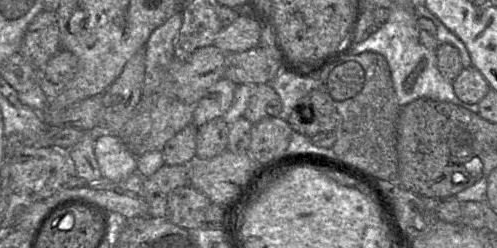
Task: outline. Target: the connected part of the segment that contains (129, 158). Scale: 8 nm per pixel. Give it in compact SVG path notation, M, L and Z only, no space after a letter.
M102 134L96 138L95 156L103 179L121 182L137 172L137 157L117 134Z

